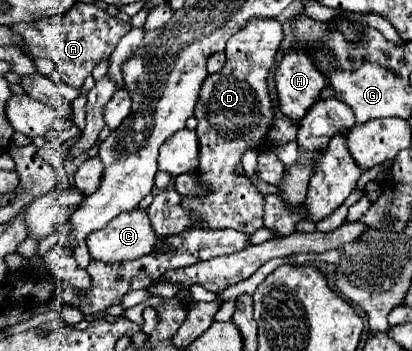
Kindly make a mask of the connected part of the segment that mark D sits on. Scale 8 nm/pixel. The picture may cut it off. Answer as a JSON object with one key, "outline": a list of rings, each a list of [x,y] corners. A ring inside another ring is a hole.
{"outline":[[[252,18],[248,24],[228,40],[226,44],[226,64],[220,72],[210,74],[204,80],[204,86],[200,90],[200,100],[196,104],[196,118],[198,118],[198,140],[200,140],[200,180],[210,188],[210,194],[204,198],[182,198],[184,208],[192,214],[200,214],[202,222],[198,228],[234,228],[234,230],[253,234],[258,228],[262,228],[262,212],[264,212],[264,196],[256,190],[256,186],[250,182],[248,176],[236,176],[234,166],[242,160],[242,154],[246,150],[258,150],[260,140],[268,134],[274,112],[272,112],[272,100],[268,94],[268,72],[274,64],[276,50],[282,40],[282,24],[276,18]]]}

